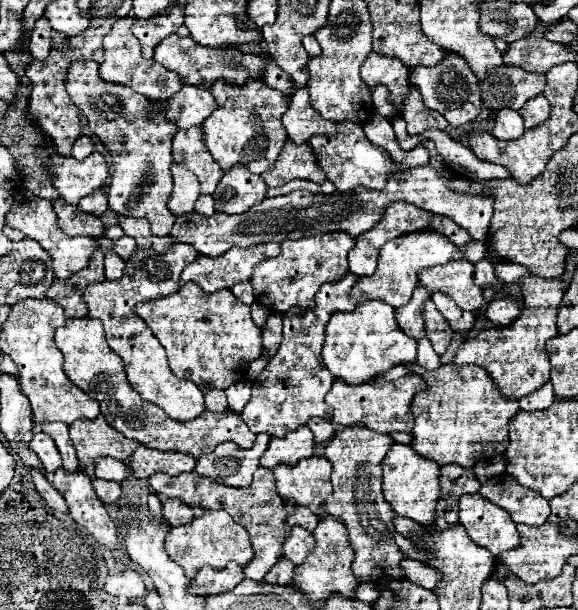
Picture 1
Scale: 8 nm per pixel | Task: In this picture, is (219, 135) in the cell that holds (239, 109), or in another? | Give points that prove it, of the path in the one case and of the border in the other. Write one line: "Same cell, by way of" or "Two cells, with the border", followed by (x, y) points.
Same cell, by way of (231, 122)

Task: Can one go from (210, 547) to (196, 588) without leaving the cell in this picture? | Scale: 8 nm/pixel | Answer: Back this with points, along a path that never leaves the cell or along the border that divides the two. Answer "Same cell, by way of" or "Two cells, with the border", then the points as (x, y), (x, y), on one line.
Two cells, with the border (190, 579), (194, 579), (198, 575), (198, 572), (204, 566), (209, 566), (210, 568), (219, 570), (224, 569), (230, 562), (235, 562), (244, 568)

